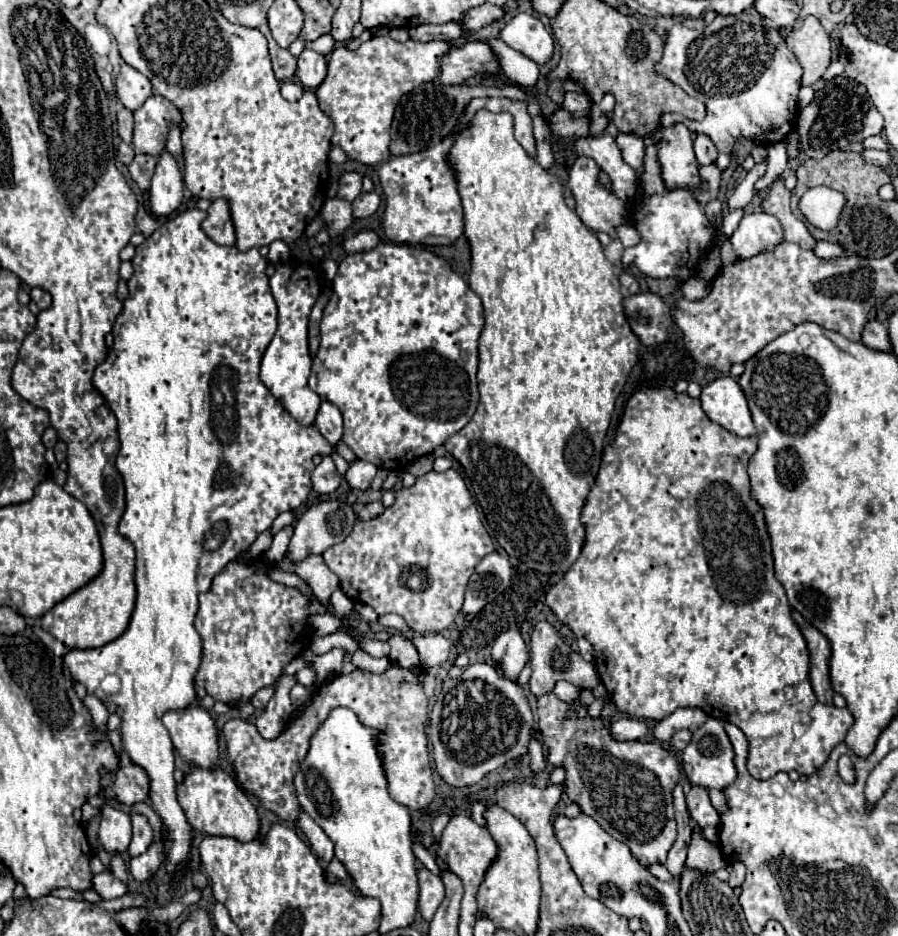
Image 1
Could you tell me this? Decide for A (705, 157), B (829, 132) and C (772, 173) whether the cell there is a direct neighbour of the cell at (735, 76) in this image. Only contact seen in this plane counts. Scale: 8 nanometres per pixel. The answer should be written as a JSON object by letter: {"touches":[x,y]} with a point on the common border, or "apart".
{"A":{"touches":[711,140]},"B":{"touches":[797,120]},"C":{"touches":[775,142]}}

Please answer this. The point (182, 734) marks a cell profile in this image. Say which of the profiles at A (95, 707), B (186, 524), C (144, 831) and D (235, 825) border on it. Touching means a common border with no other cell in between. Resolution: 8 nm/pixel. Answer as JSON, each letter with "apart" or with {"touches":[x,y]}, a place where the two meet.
{"A":"apart","B":{"touches":[166,727]},"C":"apart","D":{"touches":[203,768]}}

